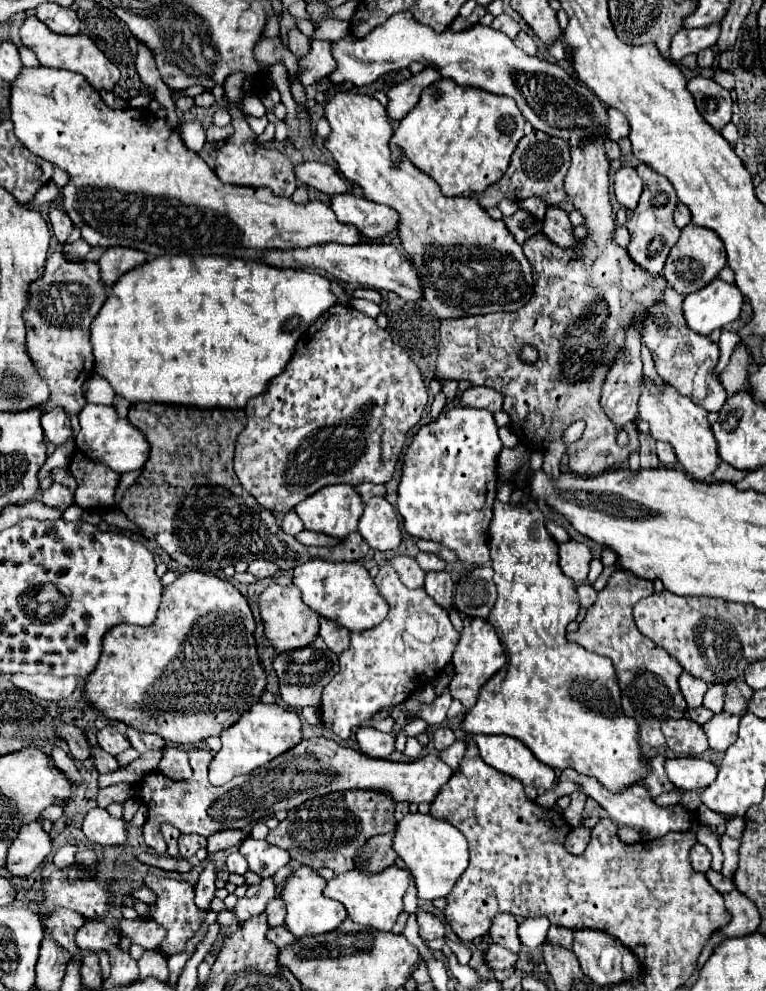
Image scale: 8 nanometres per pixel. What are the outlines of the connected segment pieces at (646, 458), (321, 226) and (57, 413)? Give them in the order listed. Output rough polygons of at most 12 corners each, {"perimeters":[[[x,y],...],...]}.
{"perimeters":[[[641,444],[641,468],[659,468],[655,444]],[[81,74],[11,82],[91,246],[151,258],[357,244],[329,204],[223,184]],[[61,408],[41,416],[45,438],[55,446],[71,436]]]}

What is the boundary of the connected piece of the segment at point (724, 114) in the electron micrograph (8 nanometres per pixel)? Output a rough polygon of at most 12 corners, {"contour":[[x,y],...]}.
{"contour":[[711,78],[687,84],[699,114],[721,130],[731,120],[731,94]]}

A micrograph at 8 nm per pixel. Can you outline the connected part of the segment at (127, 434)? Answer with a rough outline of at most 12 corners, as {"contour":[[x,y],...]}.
{"contour":[[87,402],[75,442],[115,472],[139,470],[149,444],[113,406]]}

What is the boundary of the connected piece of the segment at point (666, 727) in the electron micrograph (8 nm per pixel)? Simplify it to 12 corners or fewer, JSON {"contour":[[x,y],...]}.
{"contour":[[689,718],[667,720],[667,746],[683,756],[709,748],[707,734]]}

